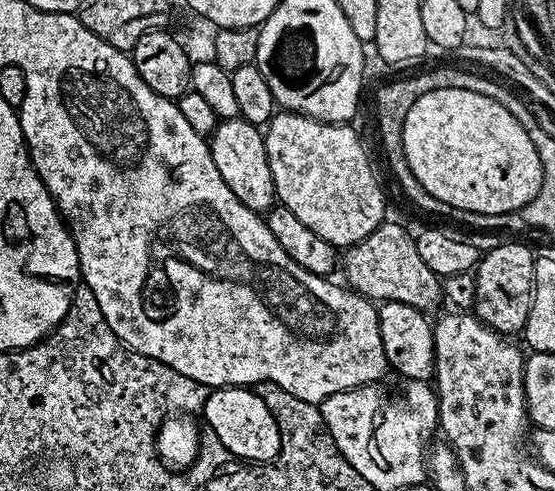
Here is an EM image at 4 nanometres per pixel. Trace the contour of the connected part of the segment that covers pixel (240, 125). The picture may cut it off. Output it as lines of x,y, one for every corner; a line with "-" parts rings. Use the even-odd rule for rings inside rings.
242,117
217,121
216,130
210,135
210,149
222,180
230,184
230,192
234,192
234,196
238,196
238,200
246,204
246,208
263,215
277,205
274,176
270,172
261,127
250,124

